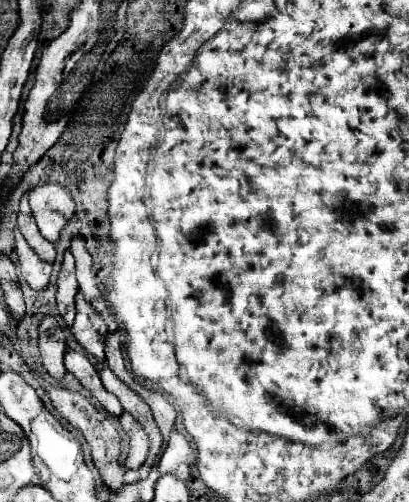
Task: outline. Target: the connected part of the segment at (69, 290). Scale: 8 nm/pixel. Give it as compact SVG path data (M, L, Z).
M67 250L65 252L65 260L57 278L57 308L59 314L63 316L63 320L67 322L67 326L73 324L75 318L75 292L79 290L77 286L77 278L75 278L75 260L73 254Z

